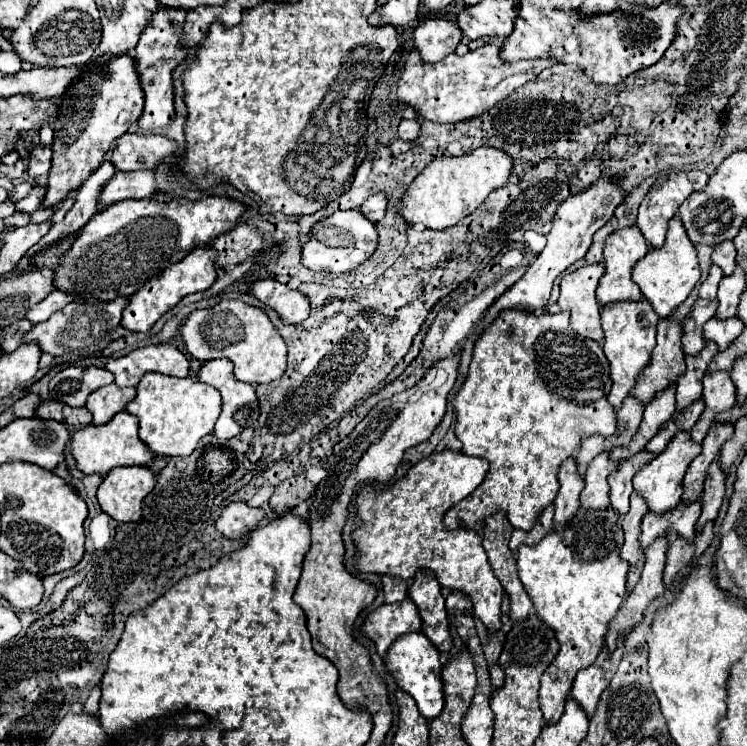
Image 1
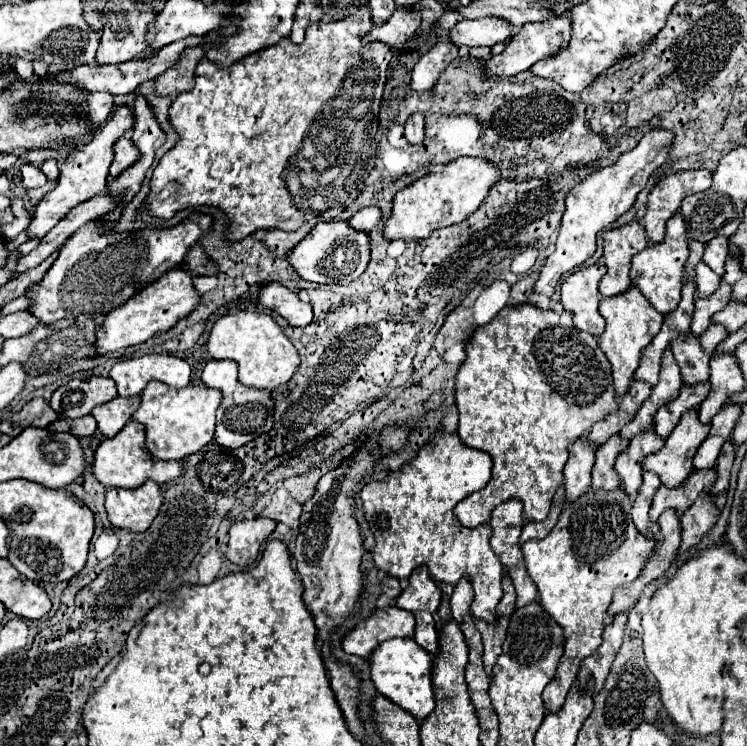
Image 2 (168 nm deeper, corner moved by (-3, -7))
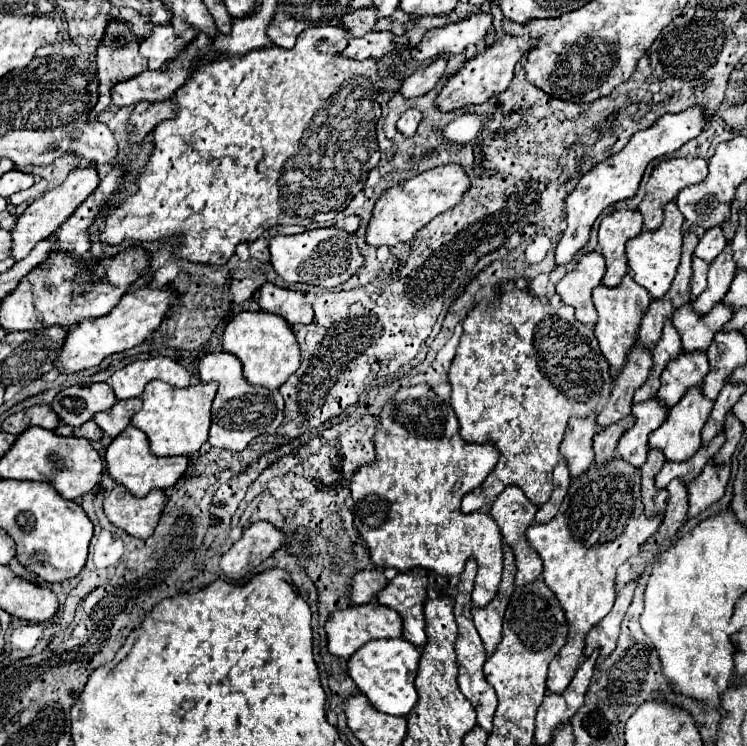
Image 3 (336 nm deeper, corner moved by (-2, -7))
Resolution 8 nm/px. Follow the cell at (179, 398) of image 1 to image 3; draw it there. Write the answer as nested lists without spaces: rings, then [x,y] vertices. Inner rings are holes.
[[[153,380],[145,386],[141,396],[143,408],[131,418],[131,424],[143,430],[149,438],[153,456],[191,456],[207,442],[211,424],[211,402],[215,398],[217,384],[195,384],[187,388],[173,388],[161,380]]]

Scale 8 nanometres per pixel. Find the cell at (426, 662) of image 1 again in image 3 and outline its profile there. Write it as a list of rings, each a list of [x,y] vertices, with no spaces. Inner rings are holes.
[[[393,638],[393,640],[373,640],[365,646],[361,646],[351,658],[349,658],[349,676],[355,680],[359,690],[371,700],[371,704],[385,712],[395,716],[407,716],[417,706],[417,692],[415,692],[415,676],[419,668],[421,652],[407,642],[405,638]]]

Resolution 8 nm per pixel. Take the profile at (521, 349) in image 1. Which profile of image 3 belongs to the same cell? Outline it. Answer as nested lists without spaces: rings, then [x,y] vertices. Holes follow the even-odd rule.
[[[505,282],[501,298],[493,304],[477,304],[467,314],[463,336],[449,368],[449,382],[453,388],[451,406],[459,420],[461,438],[473,444],[493,444],[499,450],[499,462],[481,488],[475,488],[461,500],[461,512],[471,514],[489,510],[507,486],[519,486],[535,506],[545,504],[553,492],[551,474],[561,460],[559,444],[565,436],[567,422],[573,416],[583,418],[597,414],[603,400],[611,396],[613,380],[593,330],[575,320],[571,306],[563,304],[553,308],[533,298],[529,292],[519,290],[513,282]]]

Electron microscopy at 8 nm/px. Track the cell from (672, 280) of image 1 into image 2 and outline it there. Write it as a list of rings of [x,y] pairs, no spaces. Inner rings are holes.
[[[674,214],[666,222],[666,238],[658,244],[648,244],[642,252],[638,252],[632,258],[632,270],[630,278],[632,284],[636,284],[642,294],[650,300],[650,304],[660,312],[668,314],[676,308],[680,302],[680,290],[684,282],[684,264],[688,260],[688,242],[686,242],[686,226],[680,214]]]

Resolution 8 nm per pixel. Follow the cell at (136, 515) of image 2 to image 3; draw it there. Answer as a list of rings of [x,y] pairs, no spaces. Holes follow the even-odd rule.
[[[115,486],[103,500],[109,522],[135,538],[147,538],[155,530],[165,506],[163,490],[151,490],[143,498],[135,498],[127,488]]]

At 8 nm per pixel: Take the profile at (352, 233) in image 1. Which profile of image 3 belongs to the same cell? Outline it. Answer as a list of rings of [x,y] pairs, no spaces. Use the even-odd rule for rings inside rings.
[[[335,226],[315,228],[295,236],[275,236],[271,238],[269,250],[271,250],[271,264],[283,280],[305,282],[323,288],[339,286],[347,282],[351,276],[355,276],[361,270],[365,262],[361,250],[357,248],[357,236],[343,232]]]

